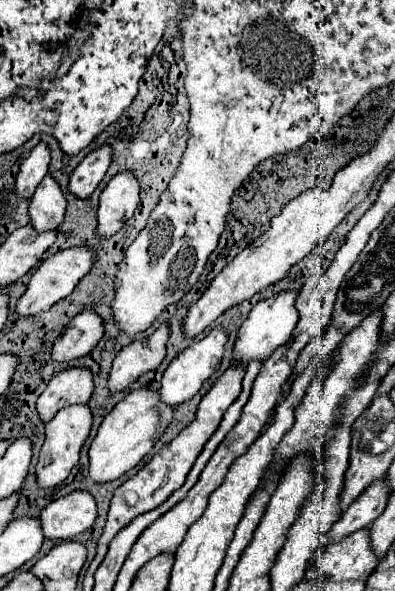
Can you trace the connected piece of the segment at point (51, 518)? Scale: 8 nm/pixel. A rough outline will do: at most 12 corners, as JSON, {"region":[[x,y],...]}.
{"region":[[74,490],[42,512],[46,538],[70,540],[98,516],[96,498]]}

